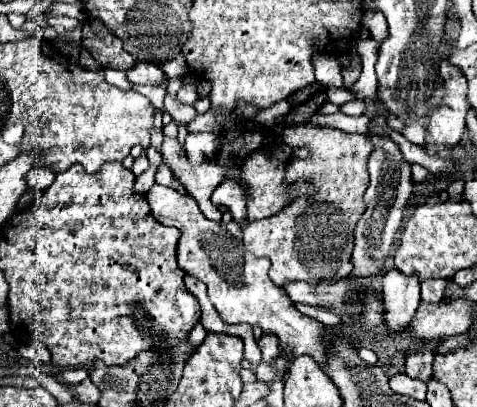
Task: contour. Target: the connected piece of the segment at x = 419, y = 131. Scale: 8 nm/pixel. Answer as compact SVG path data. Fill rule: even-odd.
M422 122L408 124L408 126L402 130L402 136L404 136L406 140L410 140L412 144L424 146L424 144L426 144L426 126L424 126Z

